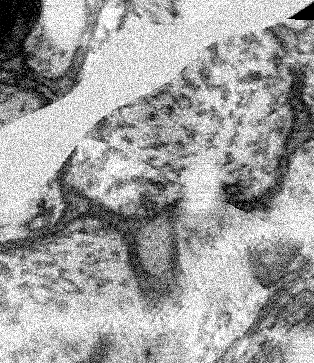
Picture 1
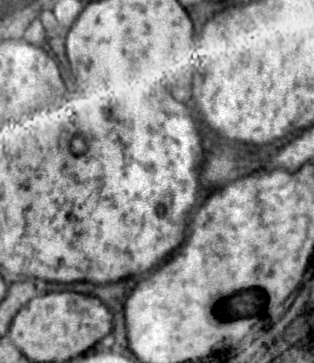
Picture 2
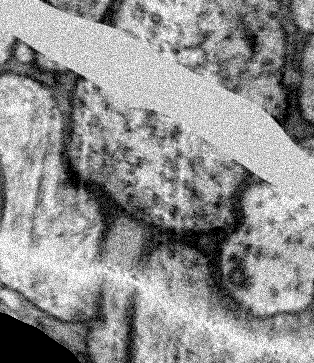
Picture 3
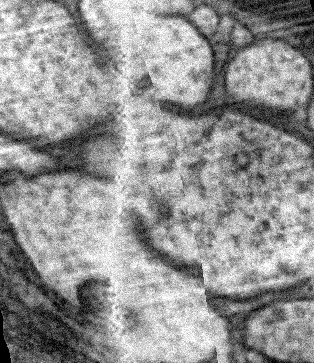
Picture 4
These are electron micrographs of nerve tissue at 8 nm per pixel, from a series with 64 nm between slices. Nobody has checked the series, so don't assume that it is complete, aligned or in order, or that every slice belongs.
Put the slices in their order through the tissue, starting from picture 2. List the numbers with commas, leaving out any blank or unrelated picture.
2, 4, 1, 3

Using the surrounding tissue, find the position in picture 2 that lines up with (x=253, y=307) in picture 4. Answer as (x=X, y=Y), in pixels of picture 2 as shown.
(x=95, y=295)

